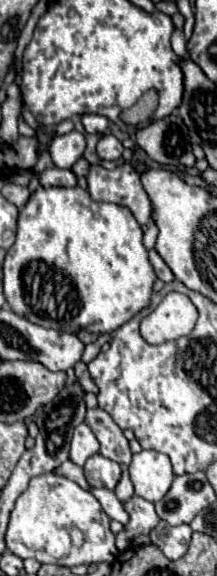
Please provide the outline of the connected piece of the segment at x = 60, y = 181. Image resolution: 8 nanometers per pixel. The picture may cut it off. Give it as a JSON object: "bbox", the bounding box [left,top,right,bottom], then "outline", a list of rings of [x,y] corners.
{"bbox":[37,167,77,187],"outline":[[[51,167],[51,169],[41,171],[37,177],[39,177],[41,187],[75,187],[77,185],[77,179],[71,169]]]}

